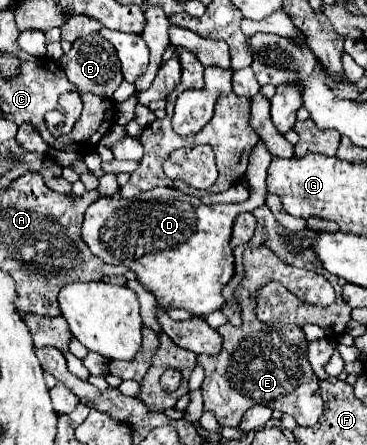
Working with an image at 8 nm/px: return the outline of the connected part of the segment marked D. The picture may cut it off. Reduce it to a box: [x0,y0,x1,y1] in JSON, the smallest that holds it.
[81,186,257,316]

